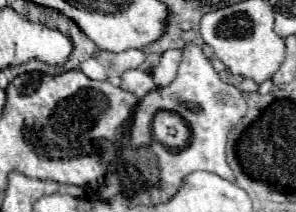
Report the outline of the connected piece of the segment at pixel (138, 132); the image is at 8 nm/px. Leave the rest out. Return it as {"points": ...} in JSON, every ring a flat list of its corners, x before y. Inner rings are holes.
{"points":[[187,44,183,50,183,60,179,64,177,78,169,86,151,90,137,104,135,114,133,114,133,124,131,124,131,142,135,146,149,146,157,154,159,172,161,172,159,186,163,192,173,196,173,192,177,192,181,180,189,172,195,172,195,170,213,172,221,178,233,180,233,172,225,162,227,134,233,126,237,126,241,122,243,115,247,118,257,116,257,110,263,110,263,96,267,96,267,94,260,95,258,90,257,92,243,92,241,90,243,80,245,80,245,76,231,74,231,70,219,58,218,66,211,65,199,46],[159,110,175,112,187,122,187,126,191,130,191,138,183,148,169,150,167,146,163,146,161,142,157,142,153,138,151,124,153,124,153,116]]}

